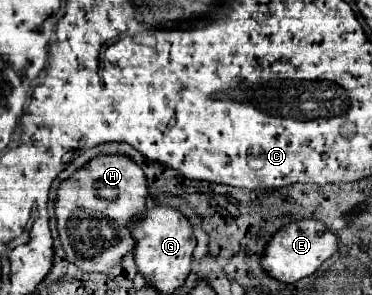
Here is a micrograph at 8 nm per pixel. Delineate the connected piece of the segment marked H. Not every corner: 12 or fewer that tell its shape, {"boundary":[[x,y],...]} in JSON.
{"boundary":[[97,156],[59,186],[67,260],[107,272],[133,250],[143,170]]}

